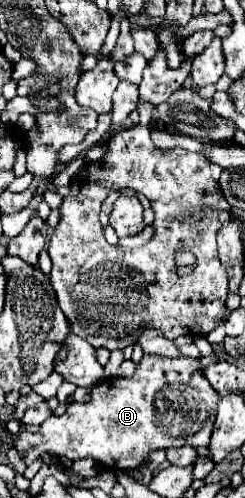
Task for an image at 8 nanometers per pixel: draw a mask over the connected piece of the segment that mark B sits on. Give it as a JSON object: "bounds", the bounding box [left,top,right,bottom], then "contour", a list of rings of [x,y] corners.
{"bounds":[16,354,220,470],"contour":[[[144,354],[132,378],[104,378],[98,386],[92,388],[90,396],[92,398],[86,404],[72,402],[66,408],[64,416],[50,416],[40,424],[40,430],[36,434],[26,430],[20,432],[16,450],[20,452],[26,466],[32,464],[40,454],[48,452],[54,456],[64,456],[68,460],[94,458],[110,470],[134,470],[148,460],[150,452],[160,448],[180,448],[184,444],[194,448],[208,446],[216,404],[220,400],[218,392],[202,376],[202,366],[196,358],[158,358],[150,354]]]}

